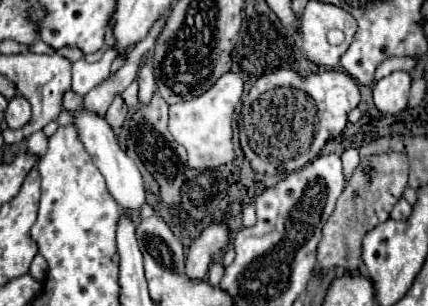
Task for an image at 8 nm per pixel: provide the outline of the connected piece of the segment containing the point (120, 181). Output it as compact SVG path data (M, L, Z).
M67 90L63 94L63 100L61 100L61 106L63 110L67 110L69 114L73 114L73 126L77 128L79 132L79 140L83 142L85 150L89 152L89 156L93 158L93 164L99 168L99 172L105 176L107 180L107 188L109 192L113 194L113 198L117 200L117 204L125 210L129 210L129 214L137 214L141 204L145 202L145 188L143 188L143 178L141 178L141 172L137 168L137 164L123 152L123 148L119 146L111 126L105 122L103 116L91 112L91 110L85 110L83 108L83 96L73 92L73 90Z

